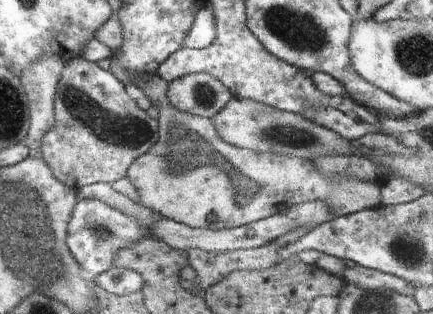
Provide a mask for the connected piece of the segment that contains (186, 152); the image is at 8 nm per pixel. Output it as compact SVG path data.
M157 72L143 77L142 81L137 81L134 88L139 89L158 110L158 139L149 151L129 165L125 178L133 184L135 192L139 195L138 202L161 217L202 229L215 229L221 226L230 228L267 219L287 206L316 201L328 205L333 217L374 209L382 202L377 183L365 183L355 178L325 177L318 174L310 160L258 153L229 144L219 136L211 119L176 109L168 99L168 82Z

